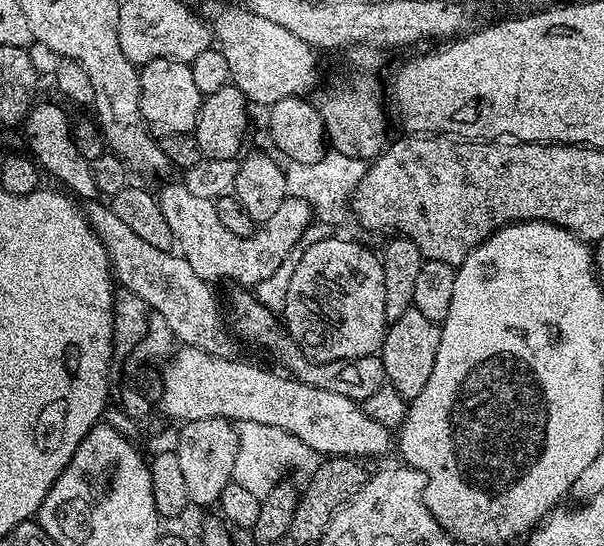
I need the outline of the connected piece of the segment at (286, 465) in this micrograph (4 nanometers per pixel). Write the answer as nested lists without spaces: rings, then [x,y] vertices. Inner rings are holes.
[[[243,420],[237,425],[239,436],[239,450],[236,453],[236,462],[233,483],[244,486],[246,490],[252,490],[264,494],[275,486],[283,483],[286,476],[295,468],[298,472],[309,474],[320,463],[319,453],[312,451],[300,438],[280,430],[276,426],[264,426],[264,422],[250,422]]]

